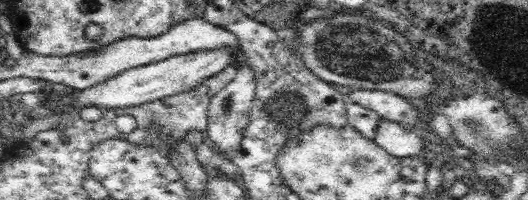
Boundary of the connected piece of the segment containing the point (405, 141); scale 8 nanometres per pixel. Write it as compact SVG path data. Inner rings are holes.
M381 117L373 133L373 139L394 156L413 155L424 148L420 130L409 130L404 125Z

